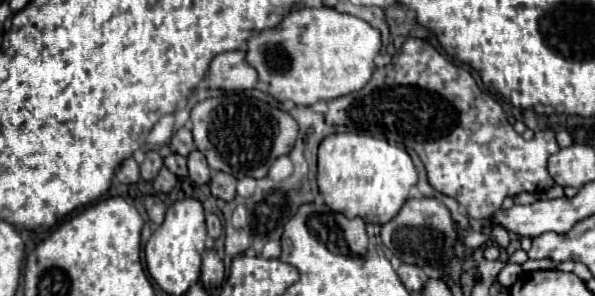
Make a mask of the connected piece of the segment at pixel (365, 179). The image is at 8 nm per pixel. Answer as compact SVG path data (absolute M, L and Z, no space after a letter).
M331 134L319 146L317 184L331 210L347 218L361 216L367 224L387 224L401 210L411 186L417 184L417 170L411 156L387 140L365 134Z

